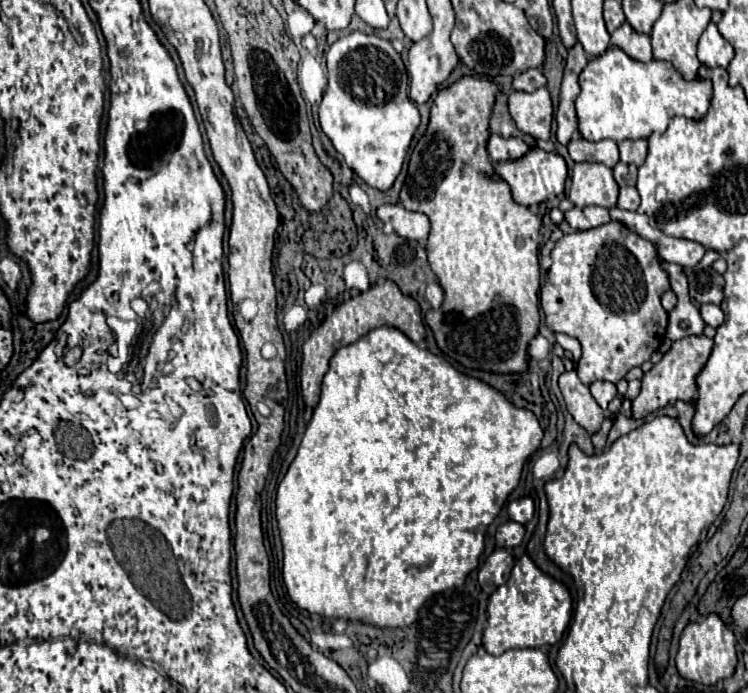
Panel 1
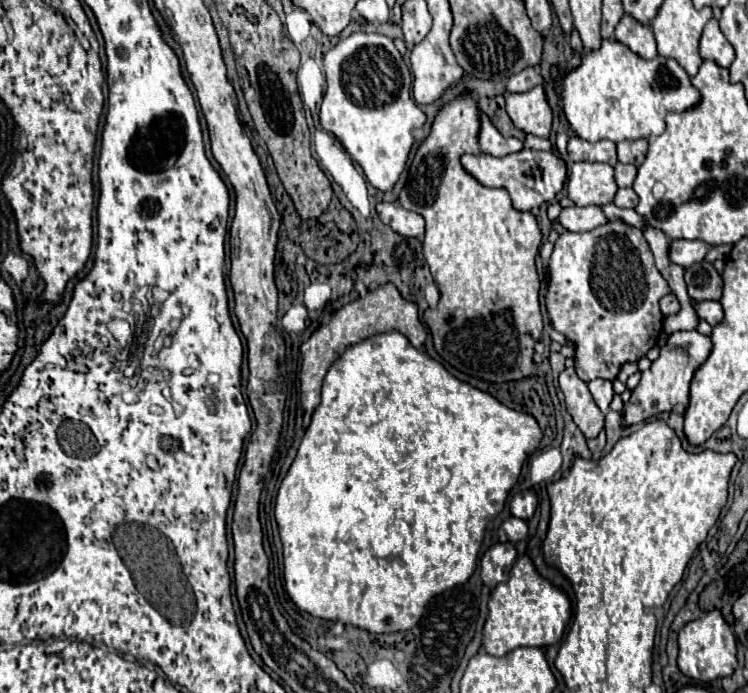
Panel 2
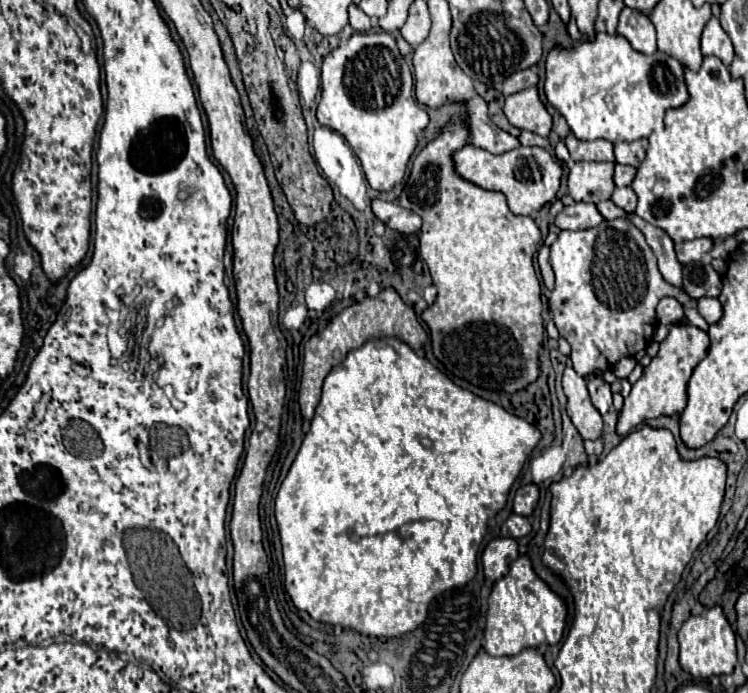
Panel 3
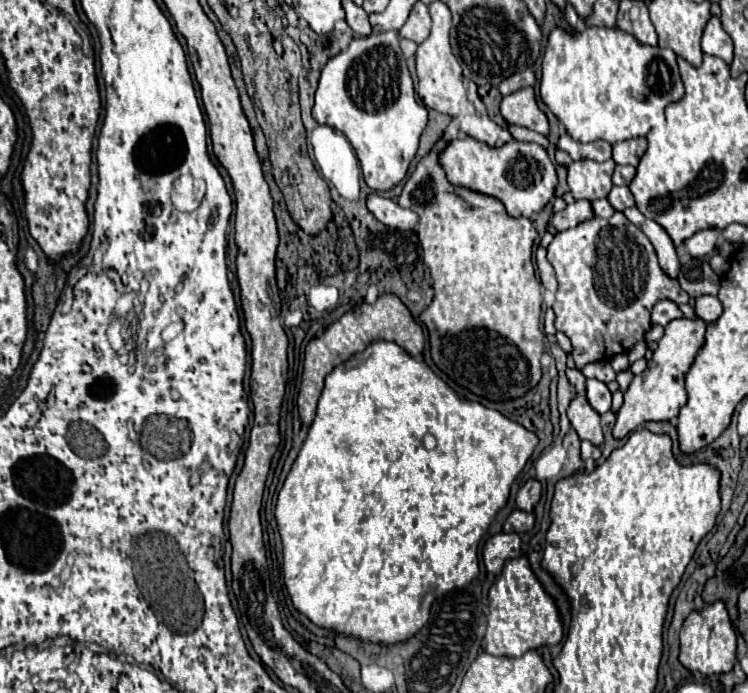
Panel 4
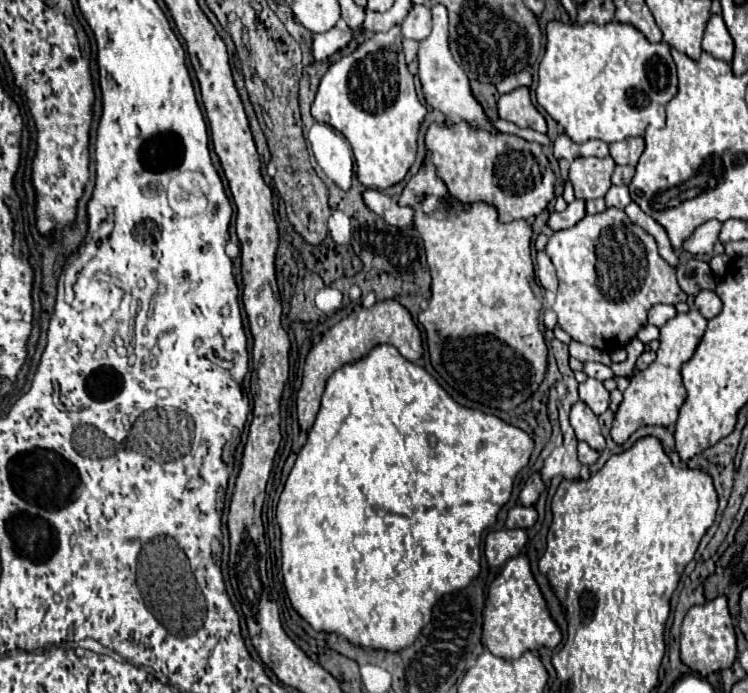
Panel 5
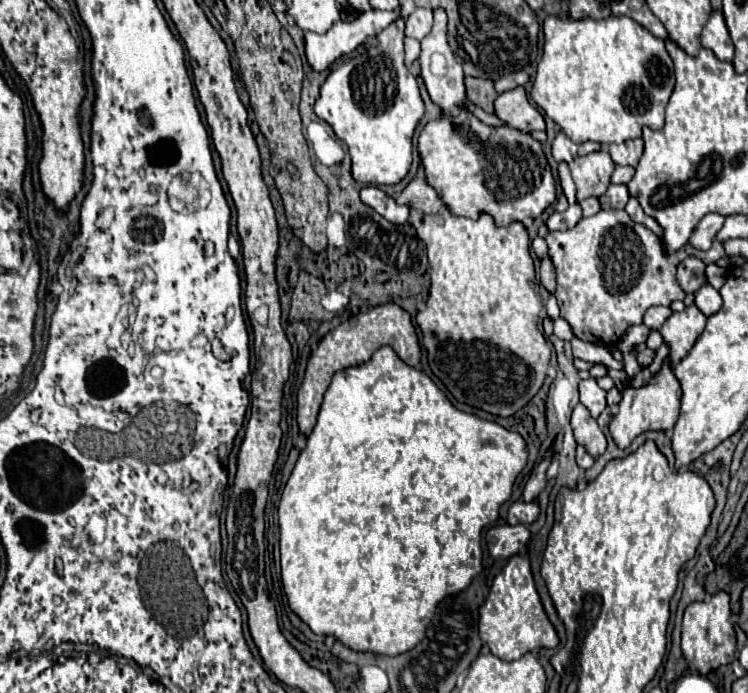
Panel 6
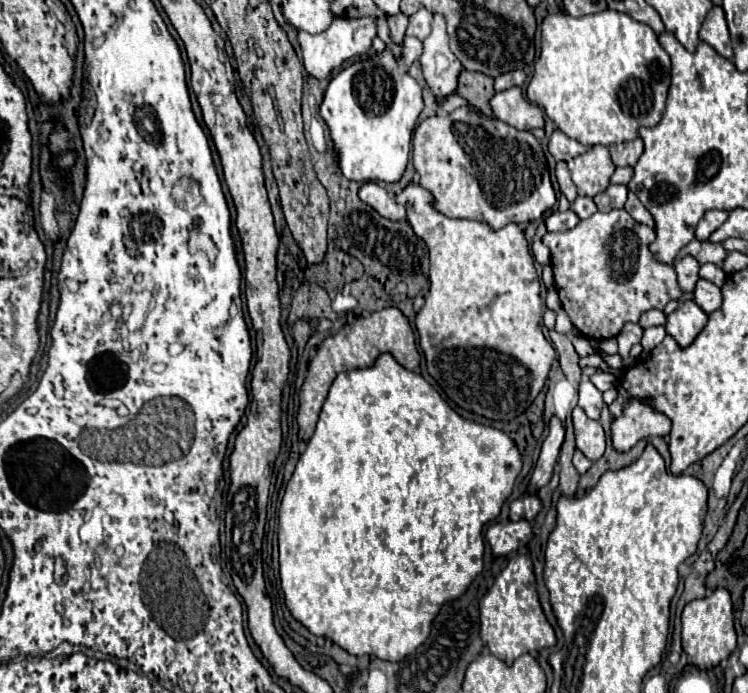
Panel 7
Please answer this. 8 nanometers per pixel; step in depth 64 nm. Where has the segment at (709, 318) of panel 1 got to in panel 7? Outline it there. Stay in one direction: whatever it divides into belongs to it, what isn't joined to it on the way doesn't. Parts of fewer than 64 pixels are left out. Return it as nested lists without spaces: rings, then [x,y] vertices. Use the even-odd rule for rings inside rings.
[[[700,280],[696,284],[696,290],[694,290],[694,302],[706,312],[714,312],[722,306],[722,292],[718,286],[714,286],[712,282],[708,280]]]

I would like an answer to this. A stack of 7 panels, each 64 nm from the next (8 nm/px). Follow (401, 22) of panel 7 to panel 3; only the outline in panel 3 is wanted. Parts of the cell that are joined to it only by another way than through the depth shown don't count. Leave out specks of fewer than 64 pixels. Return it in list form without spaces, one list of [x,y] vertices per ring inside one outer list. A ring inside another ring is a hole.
[[[354,32],[348,42],[340,44],[324,58],[322,96],[316,110],[318,122],[344,136],[352,152],[358,156],[362,170],[374,190],[390,192],[398,182],[402,182],[408,160],[416,148],[416,134],[428,124],[428,114],[418,108],[412,92],[412,74],[396,46],[394,36],[388,32]]]

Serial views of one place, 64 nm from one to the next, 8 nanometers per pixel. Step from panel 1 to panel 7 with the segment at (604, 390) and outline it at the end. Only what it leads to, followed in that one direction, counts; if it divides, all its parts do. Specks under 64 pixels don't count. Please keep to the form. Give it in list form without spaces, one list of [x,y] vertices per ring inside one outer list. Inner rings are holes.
[[[582,378],[582,382],[580,382],[580,400],[578,400],[578,404],[584,408],[584,412],[592,420],[600,418],[600,412],[604,408],[602,392],[588,378]]]

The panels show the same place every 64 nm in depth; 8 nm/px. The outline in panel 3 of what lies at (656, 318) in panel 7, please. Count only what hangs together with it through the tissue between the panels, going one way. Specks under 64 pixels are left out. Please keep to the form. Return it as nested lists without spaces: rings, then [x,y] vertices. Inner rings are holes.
[[[662,298],[658,302],[656,314],[658,314],[658,322],[668,326],[668,324],[684,318],[684,308],[682,308],[682,304],[676,298]]]

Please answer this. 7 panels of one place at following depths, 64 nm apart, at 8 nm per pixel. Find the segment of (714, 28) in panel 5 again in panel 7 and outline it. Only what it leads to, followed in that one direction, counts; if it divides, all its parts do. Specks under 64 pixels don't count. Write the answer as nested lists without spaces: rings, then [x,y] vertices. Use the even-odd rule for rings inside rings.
[[[714,6],[700,30],[700,38],[702,42],[706,42],[708,46],[712,46],[722,58],[732,58],[732,46],[730,46],[730,34],[728,34],[728,26],[726,26],[726,18],[724,18],[724,10],[720,6]]]

